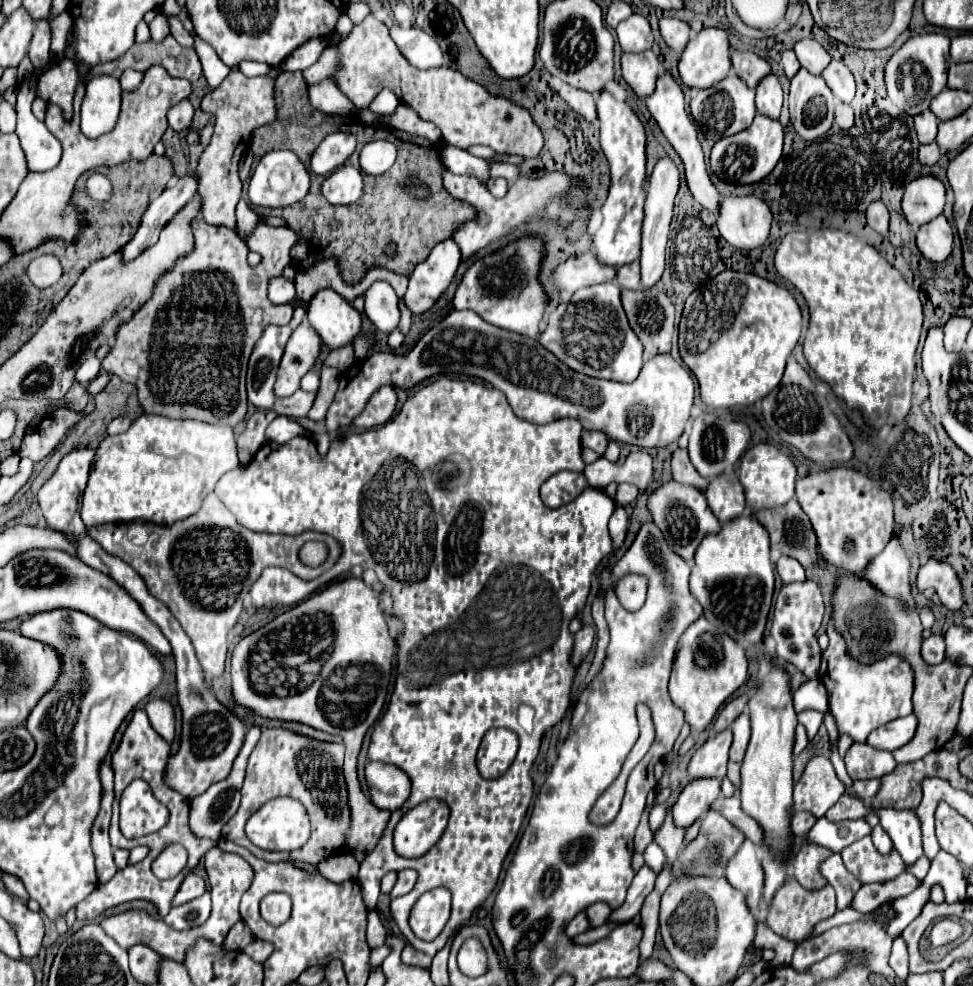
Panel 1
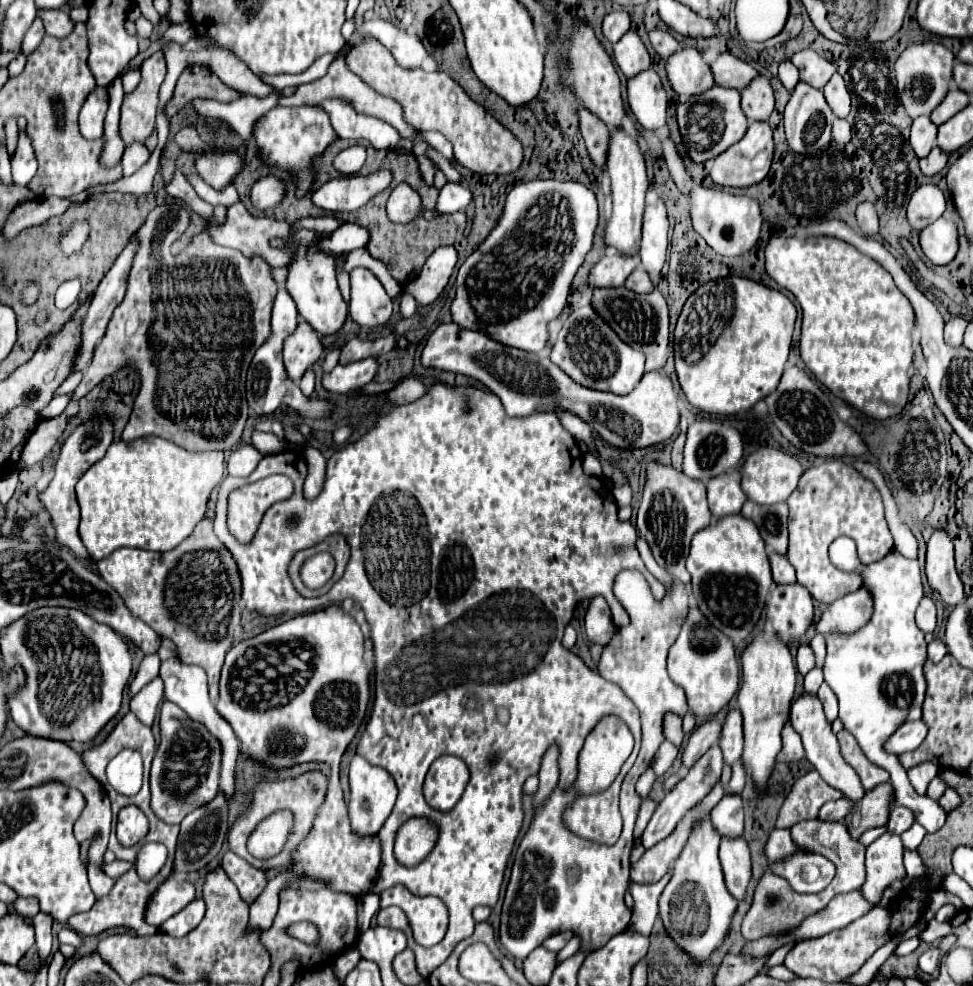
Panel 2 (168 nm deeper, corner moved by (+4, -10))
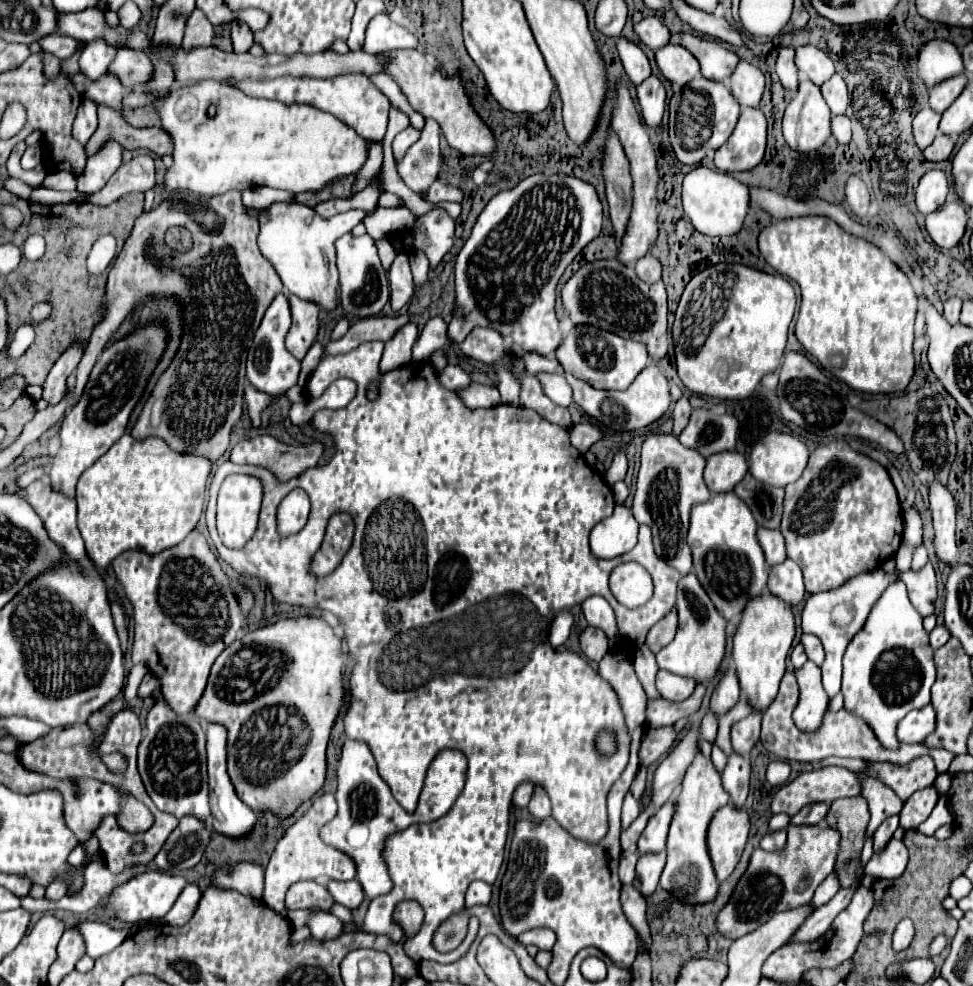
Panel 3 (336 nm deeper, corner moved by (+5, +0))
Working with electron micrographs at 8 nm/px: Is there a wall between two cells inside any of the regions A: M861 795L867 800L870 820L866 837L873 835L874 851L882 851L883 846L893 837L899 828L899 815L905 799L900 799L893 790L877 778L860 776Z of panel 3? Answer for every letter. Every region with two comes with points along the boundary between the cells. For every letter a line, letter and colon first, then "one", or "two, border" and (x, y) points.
A: two, border (898, 815), (892, 814), (886, 817), (877, 826), (873, 834)

